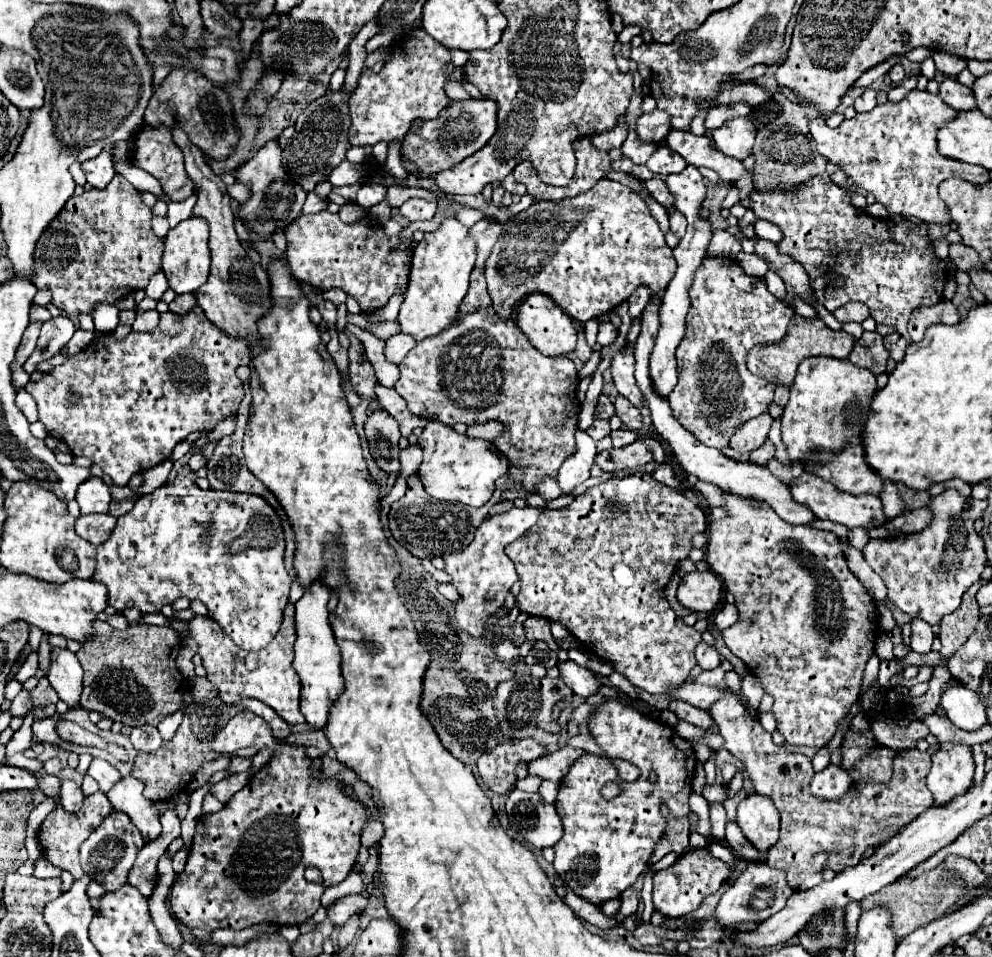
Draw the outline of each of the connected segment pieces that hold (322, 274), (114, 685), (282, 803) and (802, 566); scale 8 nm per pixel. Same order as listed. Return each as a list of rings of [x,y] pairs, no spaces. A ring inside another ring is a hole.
[[[319,211],[313,215],[301,215],[299,219],[295,219],[289,225],[289,229],[285,231],[285,237],[287,237],[285,257],[287,257],[287,263],[289,263],[293,277],[297,281],[309,283],[321,291],[327,291],[333,287],[343,289],[347,295],[357,299],[357,303],[365,315],[385,307],[385,303],[391,299],[391,295],[407,291],[409,271],[411,271],[413,237],[407,237],[403,233],[401,235],[385,235],[383,225],[369,219],[369,217],[363,217],[355,223],[343,223],[337,213],[329,213],[329,211]]]
[[[95,621],[97,637],[87,641],[77,653],[85,671],[81,707],[85,711],[103,713],[125,727],[159,725],[163,717],[187,707],[189,681],[175,665],[181,639],[171,627],[155,627],[147,623],[133,623],[125,631],[113,629],[105,621]],[[155,703],[155,711],[145,711]]]
[[[239,711],[215,735],[213,751],[237,751],[241,747],[273,747],[275,753],[271,761],[261,771],[257,771],[251,781],[241,791],[237,791],[221,811],[201,815],[197,821],[185,869],[177,875],[169,893],[171,913],[189,929],[215,931],[219,927],[231,927],[239,931],[257,923],[301,925],[319,909],[323,891],[331,885],[341,883],[357,861],[361,847],[359,835],[367,813],[359,801],[343,795],[339,781],[327,779],[323,773],[321,779],[315,779],[311,775],[311,759],[305,757],[305,747],[293,747],[285,745],[283,741],[275,741],[267,729],[267,723],[259,715],[251,711]],[[307,867],[319,869],[323,883],[307,881],[303,877]]]
[[[723,493],[723,499],[725,499],[727,517],[721,519],[721,521],[711,521],[711,525],[709,525],[709,543],[705,547],[705,553],[707,553],[705,561],[709,563],[711,571],[715,571],[723,579],[727,591],[735,597],[735,607],[739,609],[739,621],[733,627],[723,631],[723,641],[729,647],[729,651],[735,657],[739,657],[749,667],[749,671],[763,683],[765,693],[773,695],[773,699],[775,699],[773,713],[775,713],[775,719],[777,719],[777,729],[781,731],[785,741],[793,747],[821,749],[831,741],[831,737],[835,735],[835,731],[839,727],[839,721],[849,713],[851,705],[859,699],[865,663],[869,661],[869,657],[873,653],[873,645],[875,645],[877,631],[879,631],[877,603],[865,591],[861,581],[849,571],[845,555],[841,551],[841,545],[839,545],[835,533],[819,531],[811,525],[789,525],[769,505],[757,505],[759,501],[743,501],[741,497],[735,497],[735,495],[729,495],[729,493]]]

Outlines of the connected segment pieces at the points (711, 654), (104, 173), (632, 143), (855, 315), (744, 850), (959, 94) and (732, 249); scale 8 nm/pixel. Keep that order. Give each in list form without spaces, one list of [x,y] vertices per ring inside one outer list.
[[[699,643],[699,645],[697,645],[695,657],[697,657],[697,665],[699,665],[703,671],[717,669],[719,663],[721,663],[717,649],[715,649],[715,647],[709,647],[707,643]]]
[[[101,151],[97,157],[85,161],[81,167],[83,167],[83,173],[87,175],[87,183],[95,189],[103,189],[115,177],[113,161],[107,151]]]
[[[629,131],[627,139],[625,139],[625,141],[623,141],[623,145],[621,145],[623,155],[631,157],[631,159],[633,159],[635,163],[639,163],[639,165],[645,165],[645,163],[647,163],[647,159],[655,153],[655,149],[657,149],[657,145],[643,143],[643,141],[637,137],[637,133],[635,133],[635,131]]]
[[[847,303],[847,305],[839,307],[837,311],[833,311],[833,315],[835,315],[837,321],[841,321],[841,323],[849,323],[849,321],[863,323],[863,321],[869,317],[869,309],[867,309],[867,305],[863,305],[863,303]]]
[[[729,821],[725,829],[727,829],[727,831],[725,831],[727,845],[729,845],[739,857],[743,857],[745,861],[763,861],[765,855],[759,853],[759,851],[747,841],[747,837],[743,835],[743,831],[737,827],[735,821]]]
[[[945,79],[939,89],[941,99],[945,105],[949,105],[955,111],[965,111],[965,109],[975,109],[975,97],[973,91],[965,85],[961,85],[957,79]]]
[[[725,229],[713,231],[713,239],[709,243],[707,257],[733,257],[735,259],[739,251],[741,251],[741,243],[739,243],[737,237],[733,237]]]

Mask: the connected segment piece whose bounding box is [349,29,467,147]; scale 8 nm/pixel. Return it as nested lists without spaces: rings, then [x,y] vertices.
[[[417,29],[411,35],[403,35],[391,49],[391,59],[383,65],[383,69],[379,73],[365,69],[359,75],[355,93],[351,95],[349,101],[349,117],[351,117],[351,127],[349,127],[349,145],[353,147],[365,147],[365,145],[375,145],[379,141],[391,143],[391,141],[399,141],[403,143],[409,127],[413,125],[413,121],[421,119],[421,121],[429,121],[429,119],[437,119],[439,113],[451,103],[451,99],[445,95],[445,83],[447,79],[451,81],[465,81],[465,69],[463,67],[455,67],[451,63],[451,51],[443,45],[439,45],[435,39],[431,39],[425,29]]]

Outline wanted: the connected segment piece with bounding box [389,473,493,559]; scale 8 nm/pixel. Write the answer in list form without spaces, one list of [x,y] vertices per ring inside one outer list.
[[[417,475],[407,477],[407,493],[399,501],[391,505],[389,511],[389,529],[393,537],[415,557],[419,559],[433,559],[443,557],[447,553],[455,553],[465,549],[475,533],[475,529],[483,523],[483,517],[493,505],[483,505],[481,509],[471,509],[459,503],[441,503],[433,497],[427,497],[423,485],[419,485]]]

